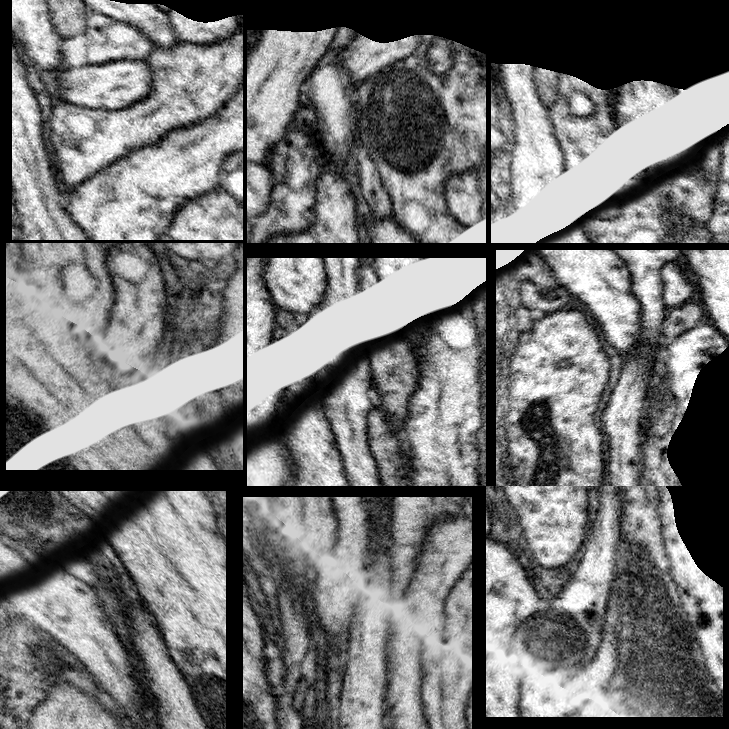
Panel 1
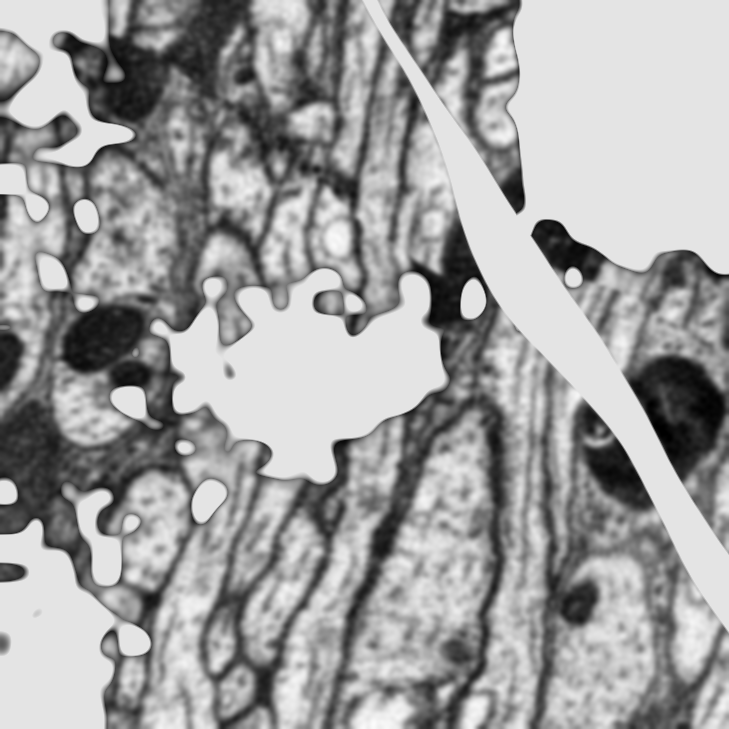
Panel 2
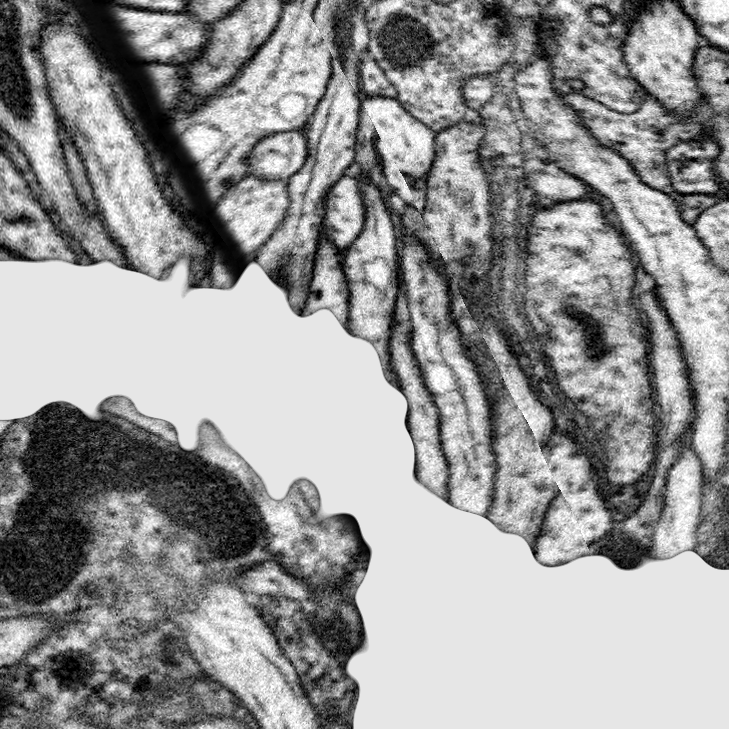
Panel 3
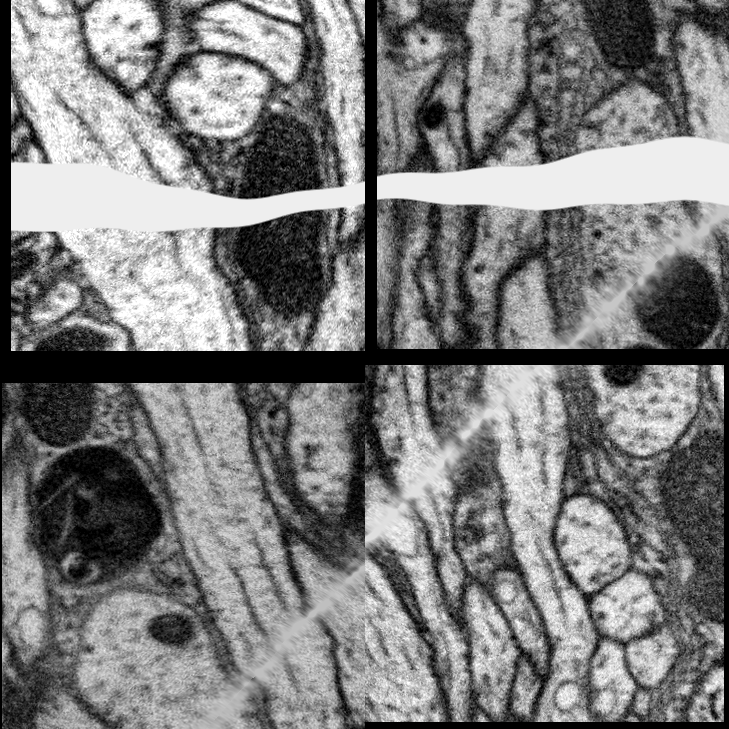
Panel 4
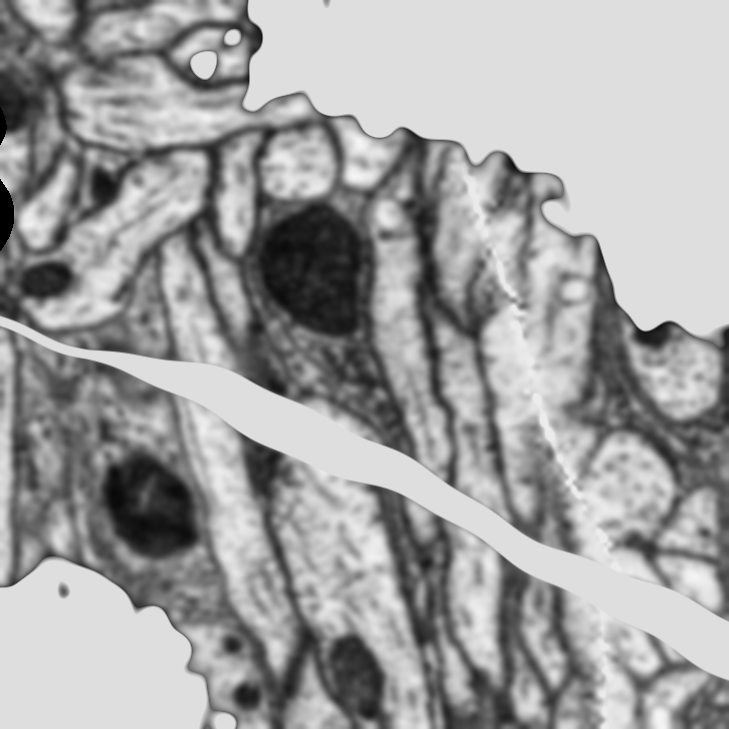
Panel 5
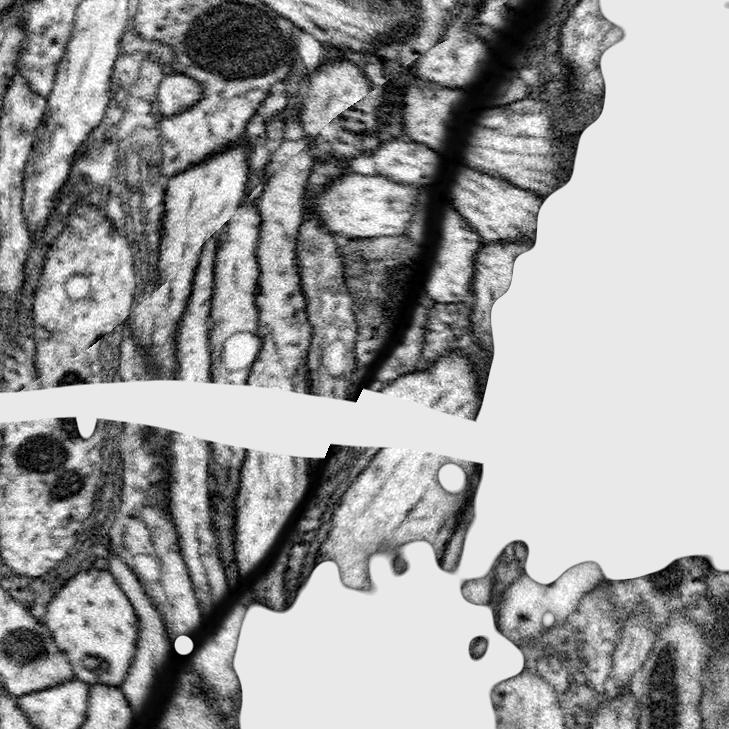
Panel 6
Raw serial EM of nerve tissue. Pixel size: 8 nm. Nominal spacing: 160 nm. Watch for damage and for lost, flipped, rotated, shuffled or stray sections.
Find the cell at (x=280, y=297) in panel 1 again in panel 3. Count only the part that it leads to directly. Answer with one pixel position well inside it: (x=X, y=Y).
(x=345, y=212)

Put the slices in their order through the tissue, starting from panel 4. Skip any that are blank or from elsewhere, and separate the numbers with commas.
4, 2, 5, 6, 1, 3

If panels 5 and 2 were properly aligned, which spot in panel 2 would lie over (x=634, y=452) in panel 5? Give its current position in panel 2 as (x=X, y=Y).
(x=147, y=484)

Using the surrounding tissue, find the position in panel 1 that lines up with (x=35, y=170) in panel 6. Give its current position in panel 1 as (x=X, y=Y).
(x=616, y=268)

